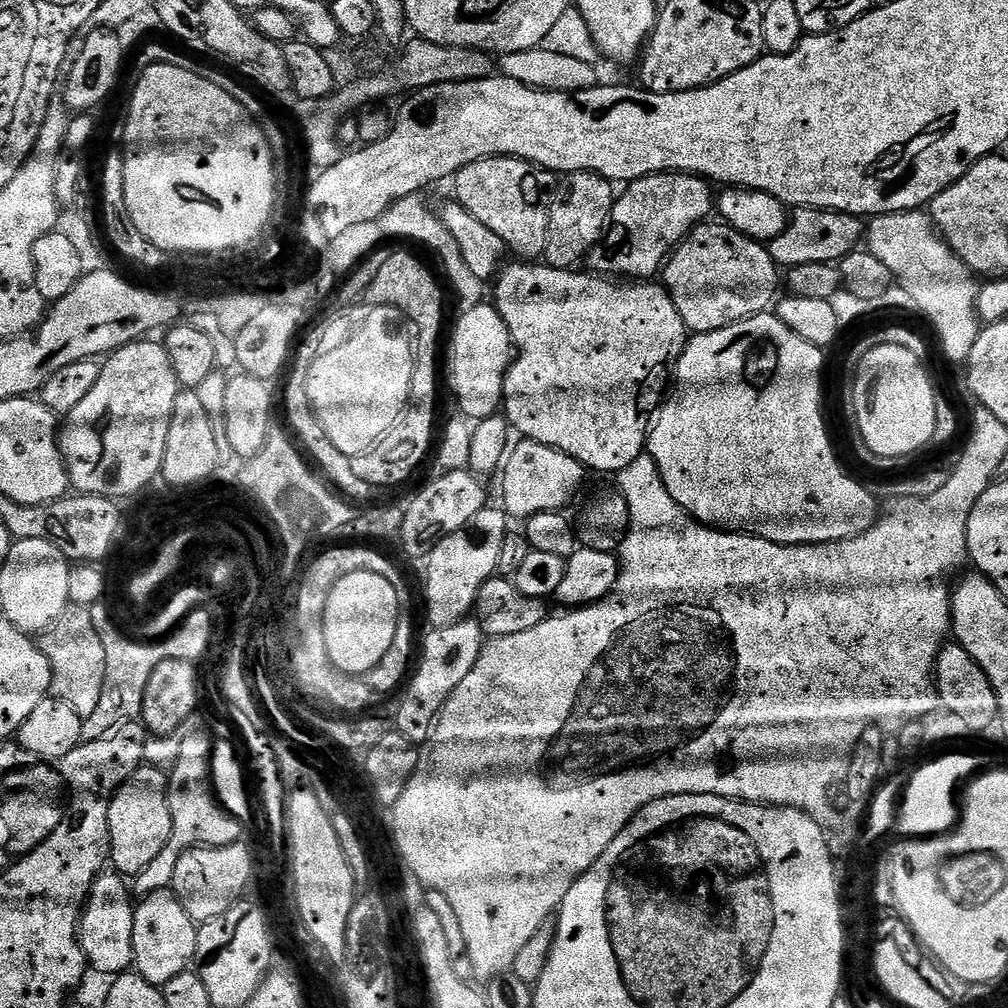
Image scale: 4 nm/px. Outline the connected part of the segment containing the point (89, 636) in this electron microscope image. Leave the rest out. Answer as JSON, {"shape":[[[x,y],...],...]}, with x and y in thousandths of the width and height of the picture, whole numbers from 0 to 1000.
{"shape":[[[68,598],[58,617],[39,632],[38,638],[52,662],[51,689],[68,697],[78,710],[93,708],[105,677],[105,645],[97,625],[93,625],[90,603]]]}

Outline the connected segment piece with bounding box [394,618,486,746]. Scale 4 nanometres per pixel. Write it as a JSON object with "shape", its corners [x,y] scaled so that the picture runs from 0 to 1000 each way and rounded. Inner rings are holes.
{"shape":[[[468,613],[458,614],[441,623],[429,623],[426,628],[421,635],[421,644],[418,647],[416,644],[415,658],[400,684],[401,691],[393,702],[391,718],[392,725],[407,732],[414,740],[420,739],[429,729],[433,712],[440,703],[445,688],[458,673],[462,673],[462,669],[466,669],[466,665],[470,665],[470,657],[474,657],[474,649],[480,644],[482,635],[480,626]]]}

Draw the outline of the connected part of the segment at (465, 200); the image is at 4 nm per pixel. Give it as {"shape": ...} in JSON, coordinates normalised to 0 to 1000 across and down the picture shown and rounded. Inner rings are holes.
{"shape":[[[487,155],[452,172],[450,182],[451,197],[466,208],[474,220],[486,224],[486,228],[498,236],[505,251],[513,250],[516,253],[513,255],[520,260],[532,260],[539,255],[544,239],[548,191],[554,182],[553,172],[509,155]]]}

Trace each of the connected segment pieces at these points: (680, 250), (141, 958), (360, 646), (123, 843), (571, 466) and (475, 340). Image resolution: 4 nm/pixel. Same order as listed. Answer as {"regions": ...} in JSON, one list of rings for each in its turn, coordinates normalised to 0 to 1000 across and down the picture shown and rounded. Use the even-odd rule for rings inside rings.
{"regions":[[[[706,221],[691,222],[660,258],[657,267],[658,285],[663,287],[669,304],[673,304],[673,312],[677,312],[677,319],[687,331],[716,327],[754,310],[763,309],[771,297],[770,285],[776,282],[772,263],[766,259],[766,253],[755,239],[746,238],[723,222]]],[[[169,883],[151,885],[135,897],[133,907],[133,950],[131,960],[135,967],[154,980],[162,981],[169,970],[191,959],[196,938],[195,914],[185,907],[185,899]]],[[[352,567],[343,569],[327,585],[327,593],[323,597],[323,609],[321,610],[321,624],[323,625],[323,649],[327,649],[327,657],[335,665],[339,665],[348,671],[360,672],[382,651],[383,645],[387,645],[387,637],[391,637],[391,625],[395,625],[395,613],[397,612],[397,594],[387,577],[376,569],[366,567]]],[[[141,760],[125,775],[111,791],[111,799],[107,801],[107,830],[111,836],[109,857],[114,864],[124,871],[134,871],[145,859],[149,859],[152,851],[157,851],[161,839],[169,835],[169,800],[167,799],[167,771],[154,760]]],[[[517,436],[516,441],[503,449],[500,468],[500,497],[498,503],[505,513],[523,514],[535,508],[554,508],[563,505],[563,500],[571,492],[581,465],[565,450],[555,448],[541,440]],[[512,444],[512,445],[511,445]]],[[[481,300],[479,302],[475,302],[474,304],[470,304],[469,306],[461,306],[459,309],[455,311],[457,313],[453,315],[452,317],[452,326],[449,327],[448,329],[448,342],[445,343],[443,342],[442,345],[442,353],[444,349],[444,361],[442,357],[442,365],[444,368],[444,365],[448,370],[445,371],[443,370],[442,373],[442,381],[444,384],[444,381],[446,384],[448,384],[448,389],[450,392],[452,392],[452,401],[457,410],[459,412],[473,418],[473,417],[480,417],[482,414],[484,414],[485,411],[492,411],[497,408],[498,405],[498,398],[500,395],[500,375],[501,373],[504,372],[504,366],[510,356],[510,342],[508,339],[508,333],[504,329],[504,321],[500,318],[499,315],[496,314],[494,312],[494,308],[484,300]]]]}

